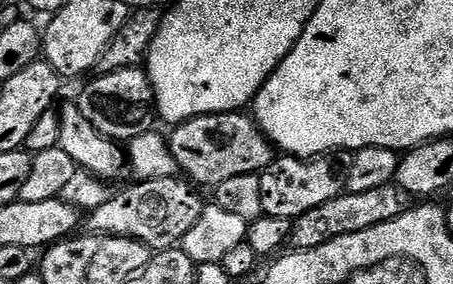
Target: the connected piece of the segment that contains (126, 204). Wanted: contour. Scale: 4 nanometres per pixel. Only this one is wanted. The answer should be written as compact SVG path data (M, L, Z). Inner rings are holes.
M181 176L147 178L134 183L118 194L116 191L106 202L99 204L99 208L92 210L87 218L88 233L139 240L153 252L174 249L187 232L195 228L199 216L203 216L207 202L201 199L202 191Z

